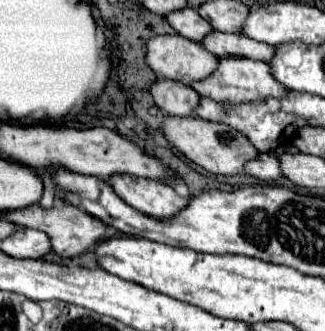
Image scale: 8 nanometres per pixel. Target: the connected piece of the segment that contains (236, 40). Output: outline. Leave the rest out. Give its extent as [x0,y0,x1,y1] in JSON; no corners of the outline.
[201,30,275,62]

